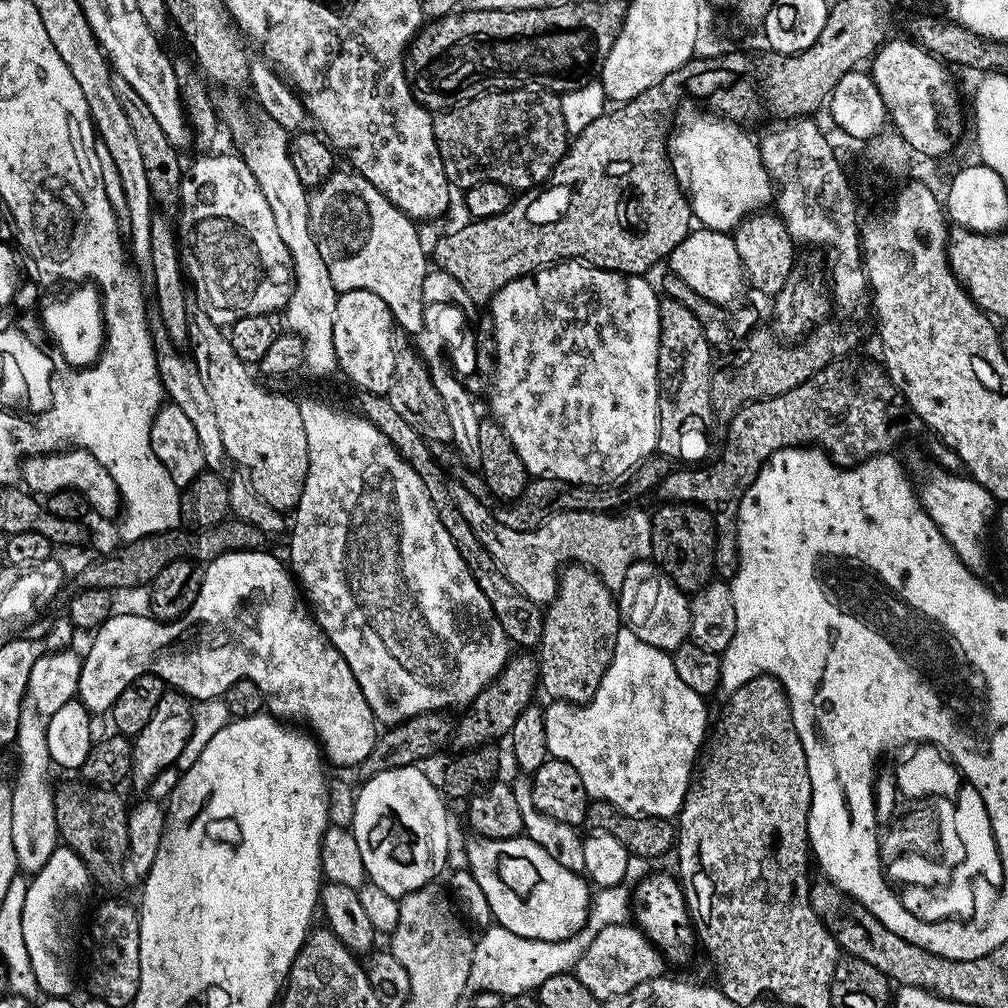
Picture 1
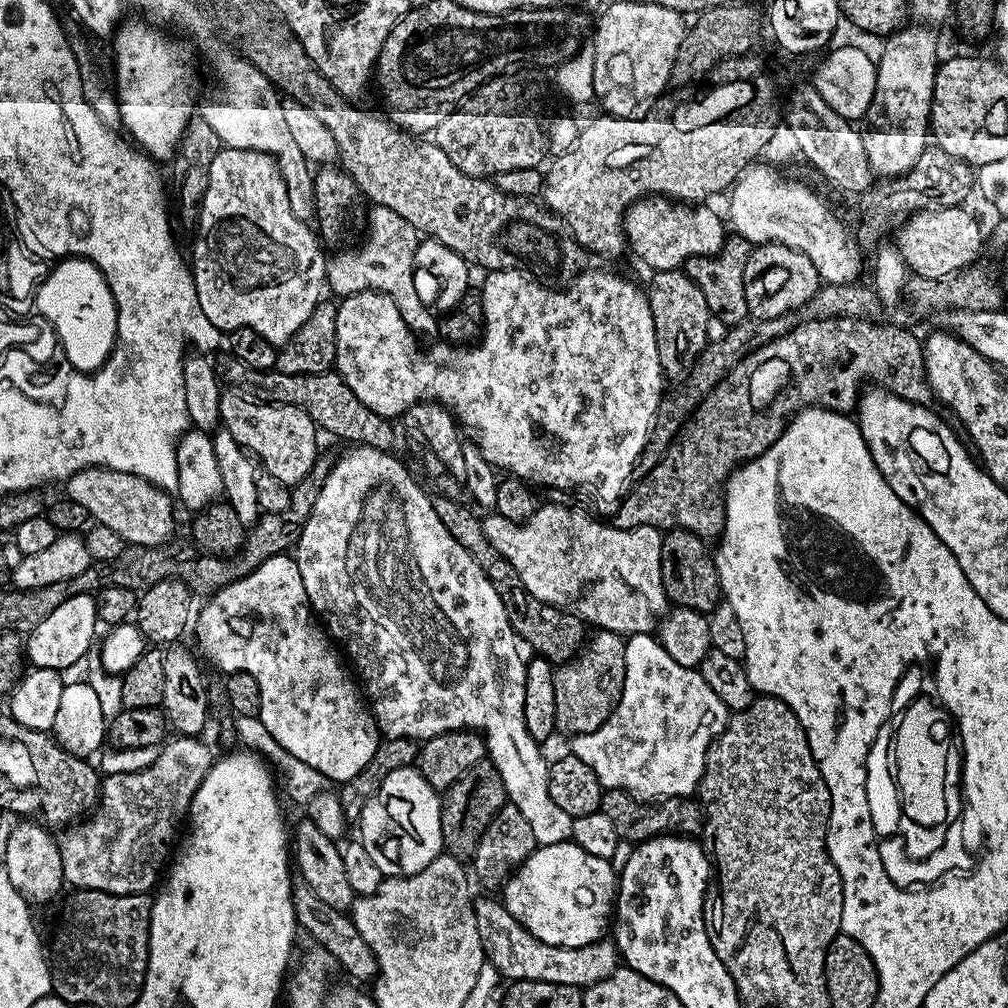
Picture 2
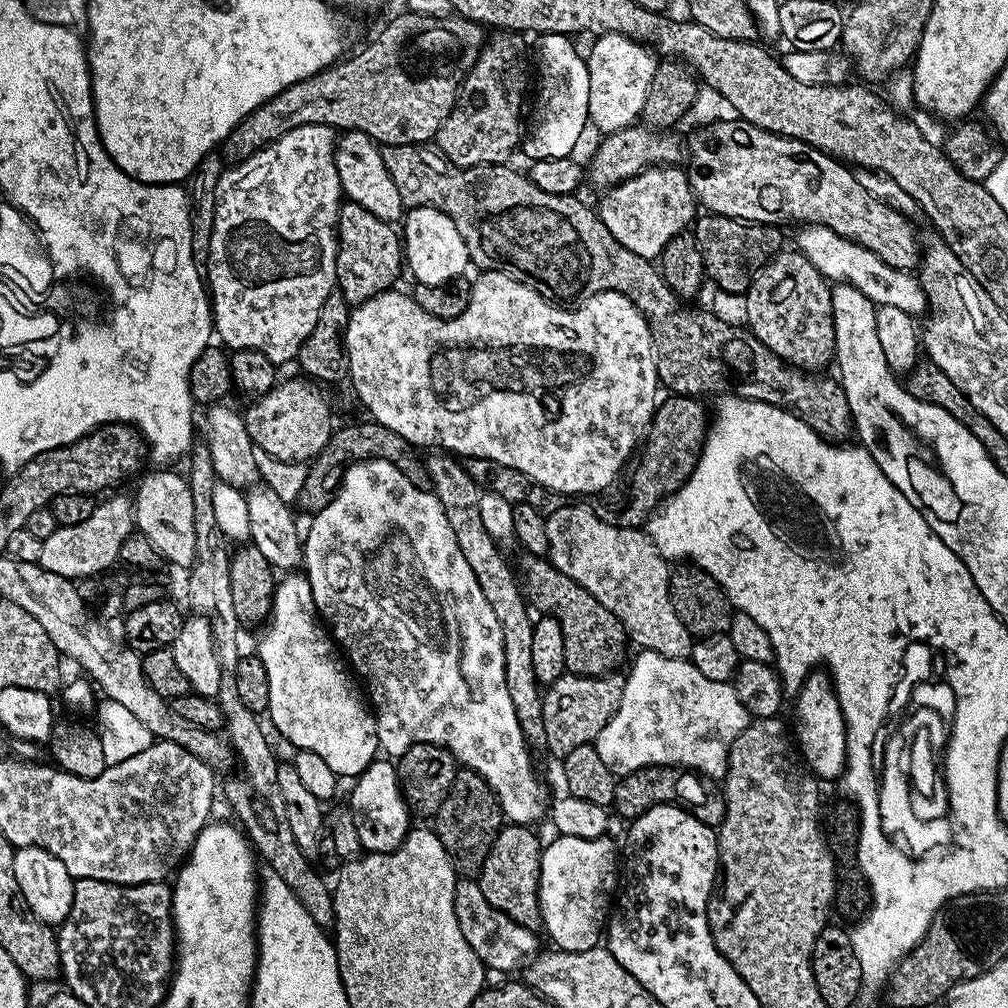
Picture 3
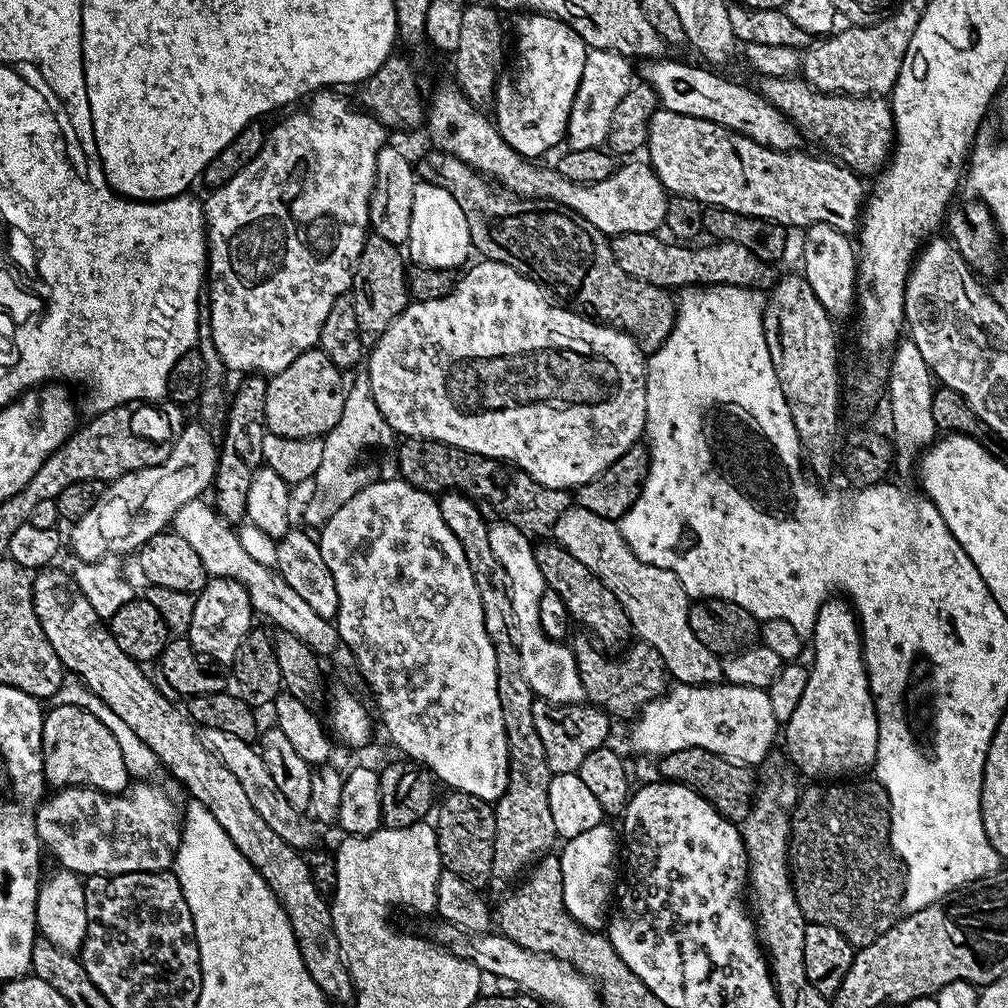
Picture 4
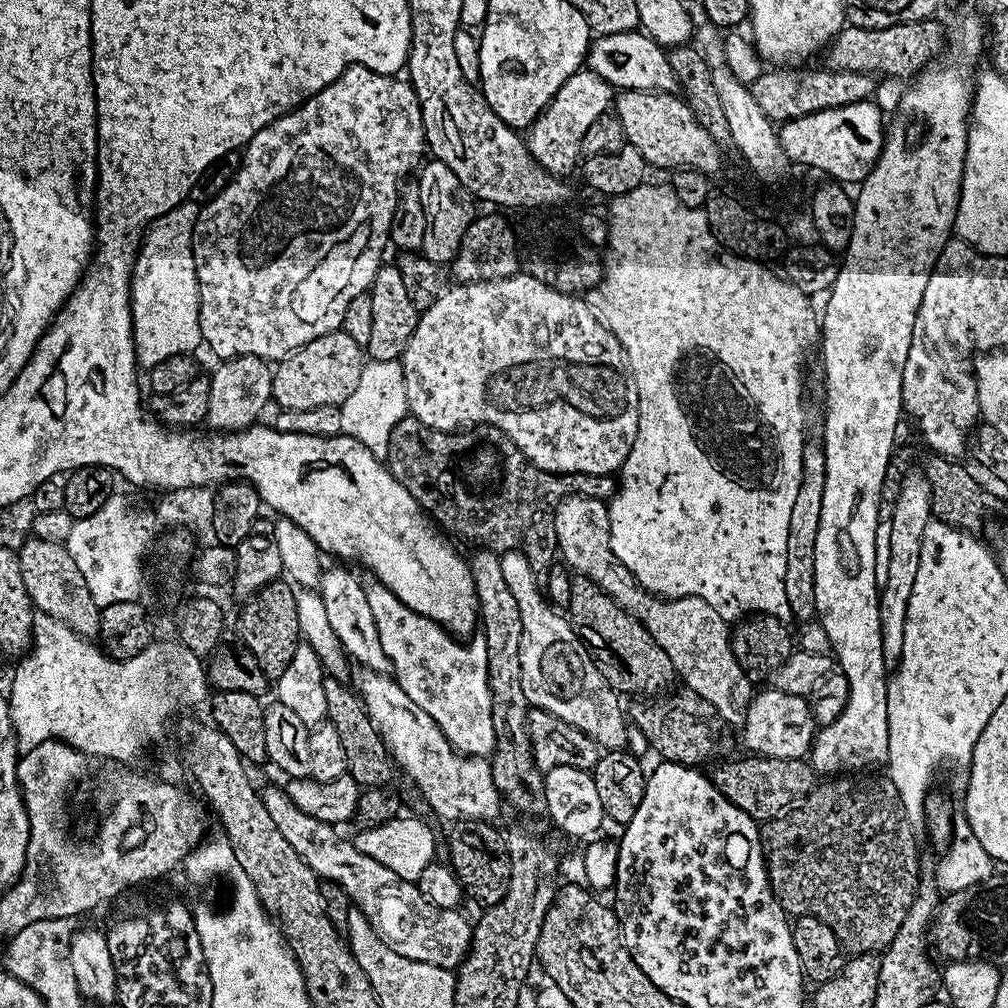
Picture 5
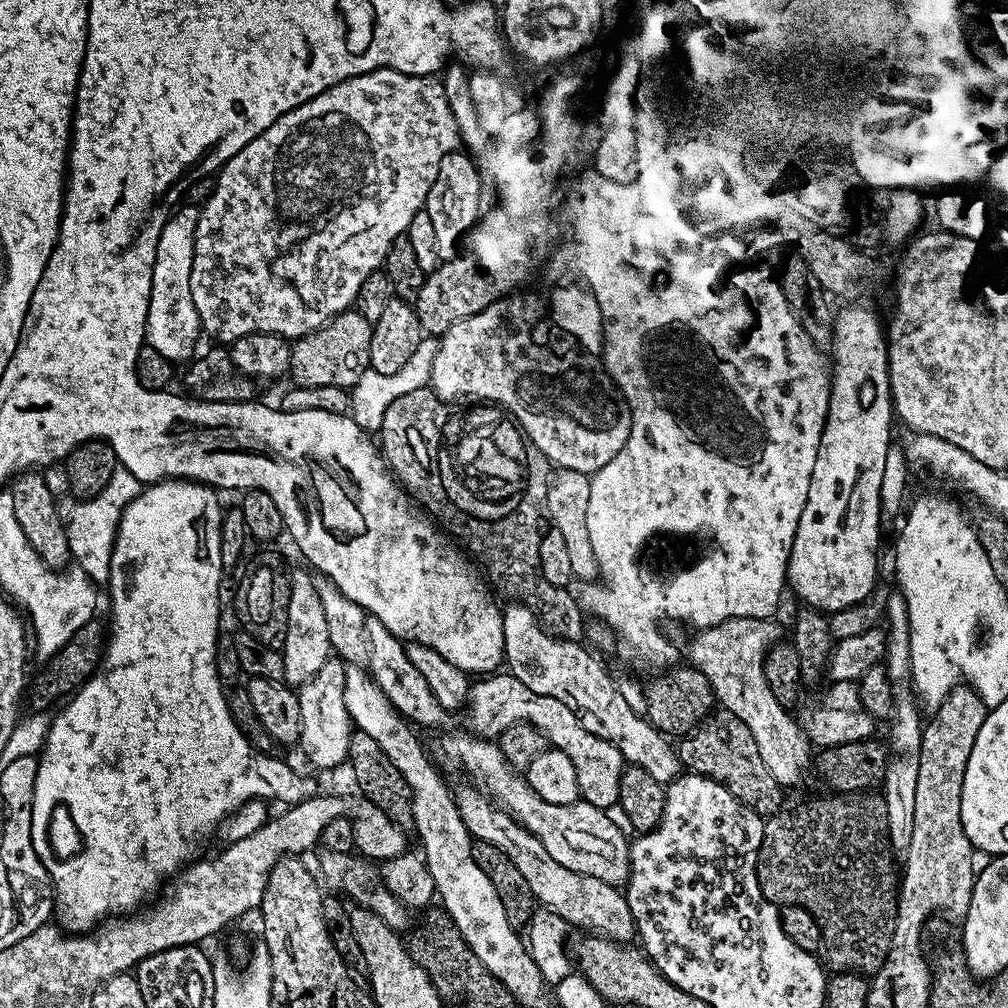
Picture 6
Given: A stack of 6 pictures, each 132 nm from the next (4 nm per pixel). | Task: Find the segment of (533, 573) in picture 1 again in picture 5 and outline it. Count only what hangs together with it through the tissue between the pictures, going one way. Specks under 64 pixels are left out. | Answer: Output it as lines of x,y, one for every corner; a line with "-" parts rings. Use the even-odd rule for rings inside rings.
565,495
556,506
556,515
552,518
556,531
555,547
564,557
563,563
573,573
593,580
600,591
608,595
622,610
626,610
666,650
666,658
670,658
672,671
680,676
683,687
694,694
706,698
708,708
716,711
724,720
739,725
744,719
744,710
754,695
753,681
738,666
732,653
730,624
720,615
721,609
710,606
697,596
677,596
665,598
648,592
637,584
634,574
618,562
614,550
610,546
610,530
608,529
608,504
596,500
593,496

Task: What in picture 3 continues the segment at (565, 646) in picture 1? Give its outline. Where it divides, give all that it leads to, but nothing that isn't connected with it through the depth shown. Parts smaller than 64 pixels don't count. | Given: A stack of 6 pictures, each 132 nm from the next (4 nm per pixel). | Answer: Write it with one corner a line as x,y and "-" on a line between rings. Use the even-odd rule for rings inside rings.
619,671
606,676
559,676
553,684
547,685
542,699
542,722
546,726
546,749
557,758
570,754
570,750
578,750
578,746
586,746
595,742
598,734
602,734
602,726
614,718
624,693
624,676

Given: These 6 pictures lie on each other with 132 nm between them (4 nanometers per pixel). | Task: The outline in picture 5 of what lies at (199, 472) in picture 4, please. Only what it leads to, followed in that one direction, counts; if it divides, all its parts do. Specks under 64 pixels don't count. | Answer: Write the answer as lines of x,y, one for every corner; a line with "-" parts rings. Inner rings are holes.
230,356
219,361
220,364
213,372
210,372
210,402
206,417
207,427
212,430
234,432
243,430
251,424
257,423
264,412
264,407
272,400
272,374
273,365
269,361
257,356

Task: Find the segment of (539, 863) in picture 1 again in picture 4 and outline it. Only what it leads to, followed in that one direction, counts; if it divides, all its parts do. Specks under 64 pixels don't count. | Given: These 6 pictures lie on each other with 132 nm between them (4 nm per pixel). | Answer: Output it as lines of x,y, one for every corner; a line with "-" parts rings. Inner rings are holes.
601,822
594,830
578,834
559,849
562,866
562,894
564,908
584,928
600,930
605,927
606,913
614,900
618,888
618,832
611,828
611,823

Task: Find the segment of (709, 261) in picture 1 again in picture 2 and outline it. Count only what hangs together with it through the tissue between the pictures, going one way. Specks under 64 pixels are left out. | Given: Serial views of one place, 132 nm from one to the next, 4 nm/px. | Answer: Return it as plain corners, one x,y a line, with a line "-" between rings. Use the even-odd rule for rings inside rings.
654,196
636,201
628,207
624,215
624,235
633,252
644,264
649,264
649,269
665,272
671,268
680,268
690,258
695,256
714,256
726,239
726,224
712,206
689,206
684,202
669,200
666,196

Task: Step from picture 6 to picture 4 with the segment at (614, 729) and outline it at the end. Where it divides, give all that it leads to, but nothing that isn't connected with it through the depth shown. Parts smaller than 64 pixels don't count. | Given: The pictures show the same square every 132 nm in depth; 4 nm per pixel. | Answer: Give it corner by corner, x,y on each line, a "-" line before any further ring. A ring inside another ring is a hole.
499,522
489,527
488,533
490,550
494,550
494,558
498,558
508,579
508,593
514,606
516,633
520,635
522,674
526,674
526,682
533,697
548,700
552,704
581,703
585,694
575,651
567,643
551,640
542,630
542,622
538,620
538,602
546,585
542,578
542,570
538,570
533,541
528,541
529,533

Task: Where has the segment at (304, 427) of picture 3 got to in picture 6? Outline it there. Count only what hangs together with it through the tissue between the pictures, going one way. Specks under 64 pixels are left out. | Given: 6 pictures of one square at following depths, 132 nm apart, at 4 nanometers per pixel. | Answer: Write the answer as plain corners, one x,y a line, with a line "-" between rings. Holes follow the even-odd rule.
355,310
340,312
324,327
299,337
292,344
292,357
288,363
291,383
301,388
310,386
338,386
351,389
369,368
372,323

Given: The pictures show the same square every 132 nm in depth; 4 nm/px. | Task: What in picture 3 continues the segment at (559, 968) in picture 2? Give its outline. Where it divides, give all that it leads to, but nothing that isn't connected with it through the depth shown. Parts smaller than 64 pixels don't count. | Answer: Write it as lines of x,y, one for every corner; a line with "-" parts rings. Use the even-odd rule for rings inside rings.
457,879
454,890
454,914
458,914
458,926
462,926
462,935
466,938
466,942
470,942
470,950
478,954
485,969
512,972
537,955
537,933
514,922
509,916
502,914
502,910
494,910
494,906
486,902
486,894
482,894
480,885
475,879

